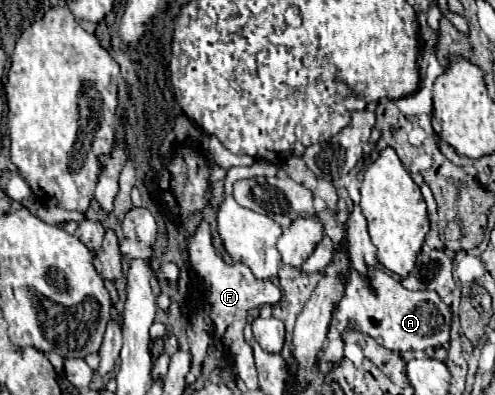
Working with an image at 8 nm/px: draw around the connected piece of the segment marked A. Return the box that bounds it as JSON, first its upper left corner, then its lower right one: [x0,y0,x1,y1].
[333,268,451,352]

